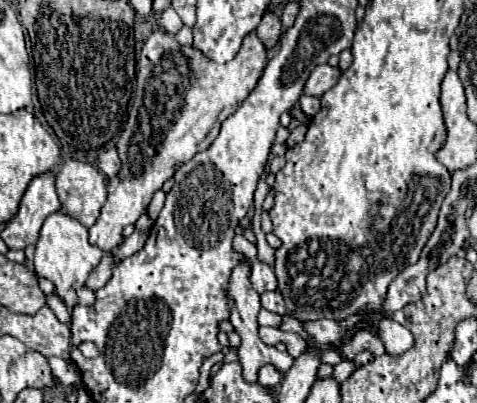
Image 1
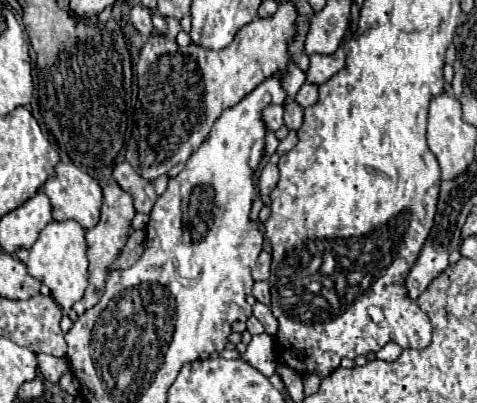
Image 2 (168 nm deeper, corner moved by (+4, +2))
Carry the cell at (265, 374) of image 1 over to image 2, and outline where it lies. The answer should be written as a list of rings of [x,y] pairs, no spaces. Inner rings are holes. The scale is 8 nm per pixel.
[[[266,333],[252,337],[242,359],[252,367],[256,367],[262,375],[272,377],[276,373],[276,363],[278,363],[276,351],[274,351],[274,339]]]

